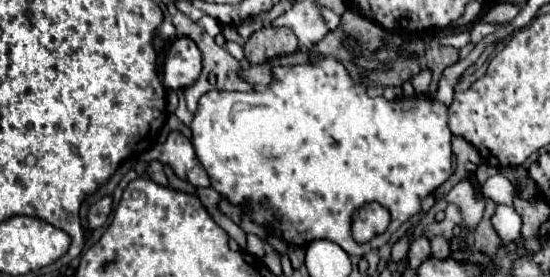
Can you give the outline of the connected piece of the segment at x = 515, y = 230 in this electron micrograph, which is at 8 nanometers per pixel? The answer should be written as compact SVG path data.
M497 205L491 223L495 231L501 235L503 241L519 241L519 229L521 229L521 217L517 211L509 205Z

